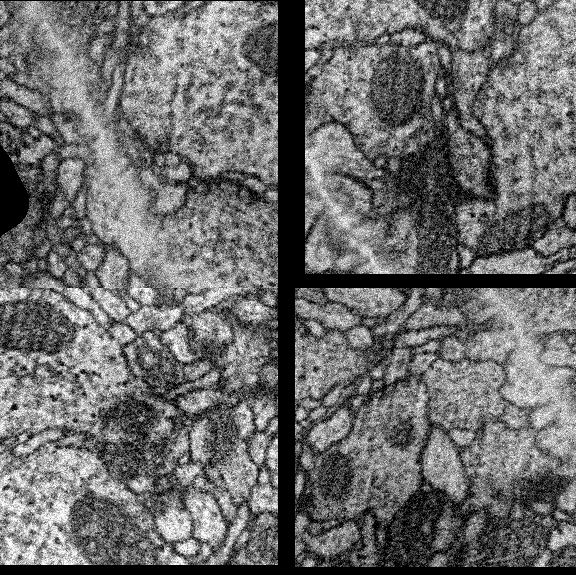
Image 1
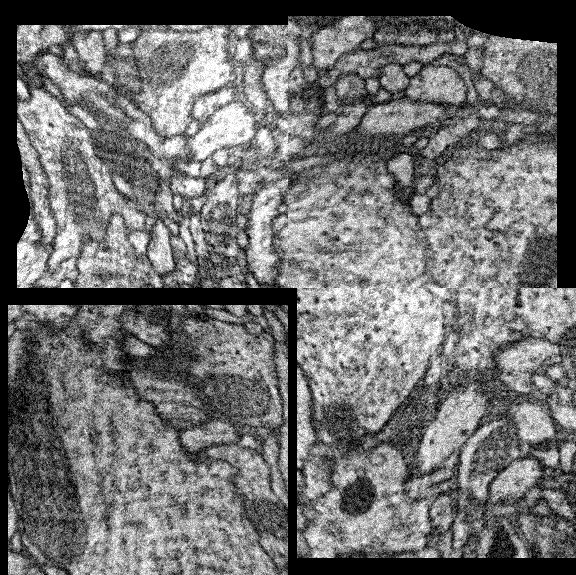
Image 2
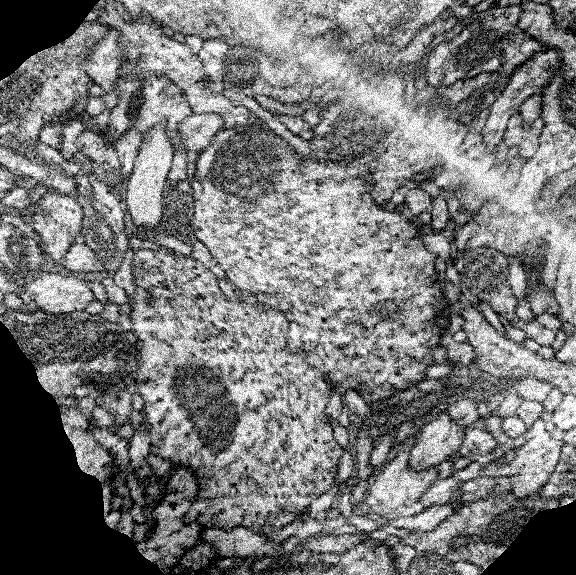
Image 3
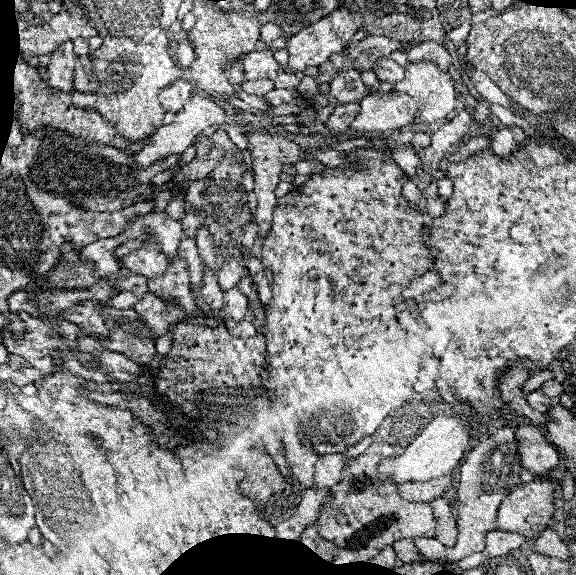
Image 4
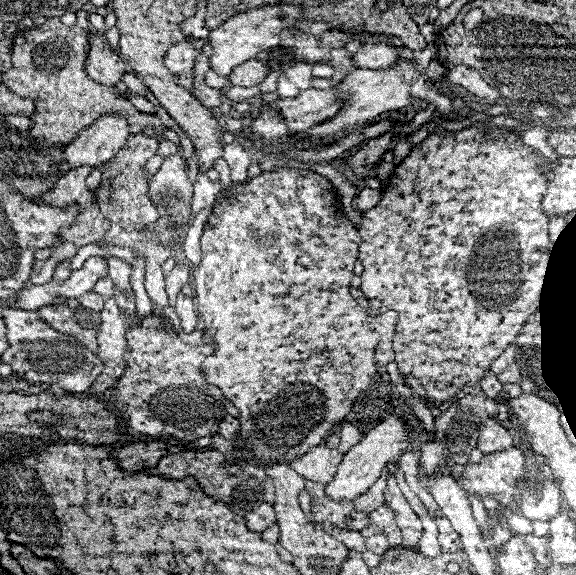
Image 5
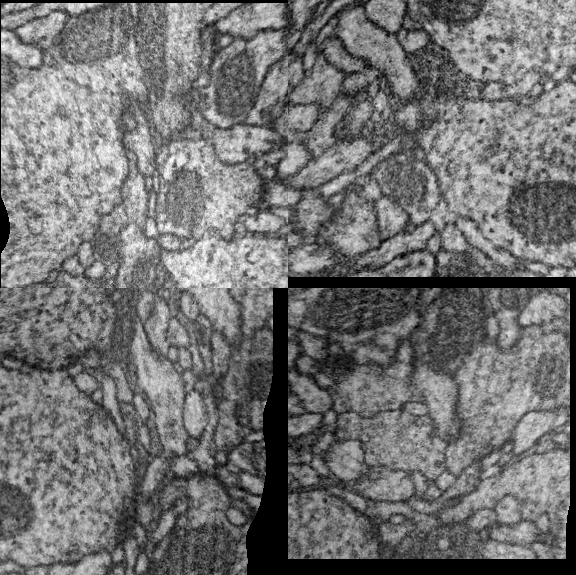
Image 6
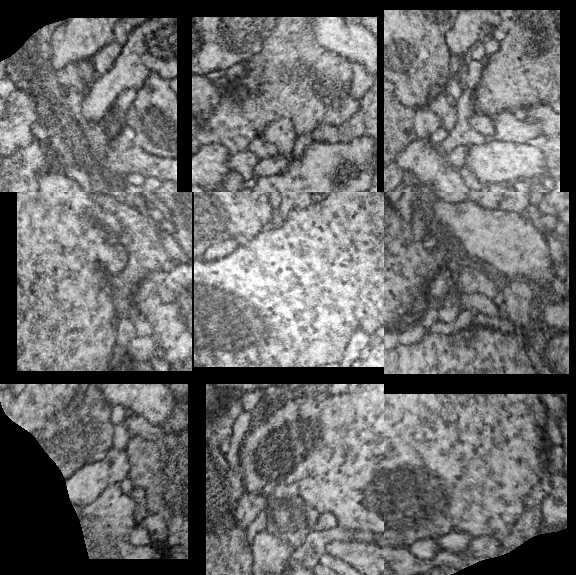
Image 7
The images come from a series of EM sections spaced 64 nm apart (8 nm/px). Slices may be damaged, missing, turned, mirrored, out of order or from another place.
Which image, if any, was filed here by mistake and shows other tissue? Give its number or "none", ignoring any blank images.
none

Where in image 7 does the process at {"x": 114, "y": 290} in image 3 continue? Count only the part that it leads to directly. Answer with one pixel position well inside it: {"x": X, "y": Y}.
{"x": 325, "y": 521}

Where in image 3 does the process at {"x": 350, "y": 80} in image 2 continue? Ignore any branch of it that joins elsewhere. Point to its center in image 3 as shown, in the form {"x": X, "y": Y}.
{"x": 477, "y": 447}

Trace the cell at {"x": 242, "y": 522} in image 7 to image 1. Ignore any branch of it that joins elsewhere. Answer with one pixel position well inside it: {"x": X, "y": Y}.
{"x": 195, "y": 402}

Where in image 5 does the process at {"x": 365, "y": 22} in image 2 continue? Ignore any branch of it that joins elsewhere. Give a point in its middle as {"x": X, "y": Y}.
{"x": 257, "y": 31}

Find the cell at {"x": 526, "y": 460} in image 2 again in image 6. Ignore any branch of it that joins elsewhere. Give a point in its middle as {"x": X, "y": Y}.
{"x": 352, "y": 232}

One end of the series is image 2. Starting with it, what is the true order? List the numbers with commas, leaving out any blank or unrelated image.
2, 4, 3, 5, 6, 1, 7

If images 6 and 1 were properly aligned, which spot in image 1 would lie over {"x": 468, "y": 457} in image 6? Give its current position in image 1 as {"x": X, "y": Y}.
{"x": 403, "y": 384}

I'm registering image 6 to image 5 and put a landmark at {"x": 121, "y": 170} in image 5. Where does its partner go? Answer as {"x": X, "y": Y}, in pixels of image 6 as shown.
{"x": 415, "y": 437}

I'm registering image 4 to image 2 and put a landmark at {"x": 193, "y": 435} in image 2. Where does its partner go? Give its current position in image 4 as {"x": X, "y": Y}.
{"x": 194, "y": 459}

